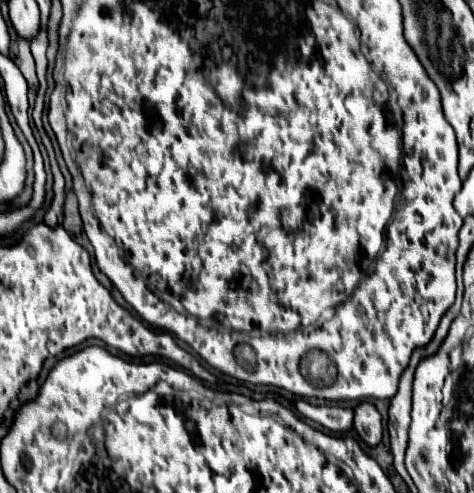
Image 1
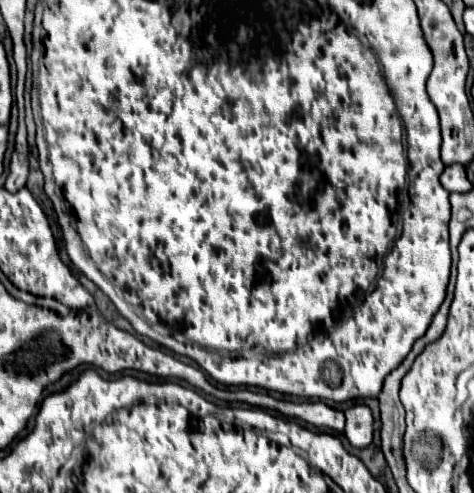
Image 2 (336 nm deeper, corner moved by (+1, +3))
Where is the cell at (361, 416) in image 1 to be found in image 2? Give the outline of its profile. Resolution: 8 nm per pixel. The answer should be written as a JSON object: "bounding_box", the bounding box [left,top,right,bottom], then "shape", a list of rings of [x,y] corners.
{"bounding_box":[344,404,374,448],"shape":[[[356,404],[346,412],[346,428],[344,434],[354,448],[366,448],[372,442],[374,434],[374,418],[366,404]]]}

